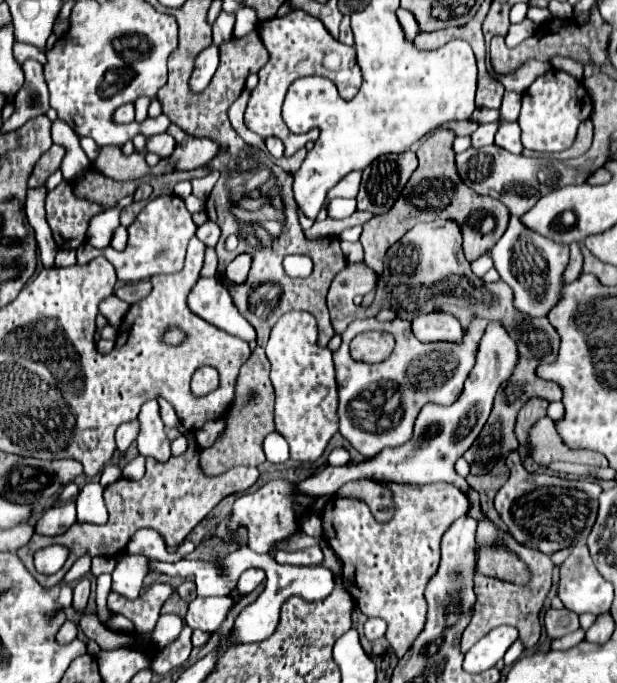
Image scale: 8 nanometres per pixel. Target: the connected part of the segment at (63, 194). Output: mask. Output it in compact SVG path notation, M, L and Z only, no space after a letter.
M62 181L48 193L46 219L58 249L78 249L86 239L88 219L102 213L104 207L74 193L72 181Z

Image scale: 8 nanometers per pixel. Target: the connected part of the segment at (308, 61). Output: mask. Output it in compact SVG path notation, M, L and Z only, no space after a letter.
M292 11L286 17L262 21L258 25L258 33L260 33L264 47L270 53L270 59L258 71L260 81L248 101L244 121L254 133L258 133L262 137L272 135L272 137L282 139L286 145L286 155L292 155L298 149L302 149L308 141L316 141L320 131L314 128L306 135L296 135L284 125L280 109L282 109L282 101L284 101L284 95L286 95L290 83L296 81L298 77L322 75L322 77L328 77L330 81L334 81L334 85L338 87L338 91L344 99L352 99L362 85L362 71L356 63L354 47L346 47L340 41L336 41L334 37L328 37L328 31L324 29L324 25L320 25L320 21L316 21L316 17L312 17L304 11Z

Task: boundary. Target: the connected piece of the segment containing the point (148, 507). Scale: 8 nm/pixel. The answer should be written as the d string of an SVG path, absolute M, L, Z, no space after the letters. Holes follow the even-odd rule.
M188 433L186 437L190 441L190 447L184 455L170 457L166 463L160 463L154 457L148 457L146 475L140 481L118 479L104 489L104 499L106 499L106 507L108 507L108 515L110 515L106 525L76 523L76 525L72 525L72 529L68 529L60 537L34 535L28 545L18 549L18 557L28 567L28 571L38 579L38 583L42 587L50 589L50 587L58 585L64 579L62 575L84 553L104 551L104 557L114 557L116 553L120 553L120 549L126 549L132 535L142 527L150 527L150 529L160 531L162 537L166 539L168 547L178 547L186 539L186 535L212 511L214 505L218 505L224 497L228 497L232 493L240 493L240 491L250 489L258 481L260 471L256 467L236 467L236 469L230 469L228 473L224 473L220 477L204 477L204 473L200 469L200 463L198 463L198 453L200 453L198 443L194 441L192 433ZM54 543L64 545L70 551L68 559L66 559L66 565L60 571L60 575L56 575L56 577L38 577L38 573L34 569L34 553L38 549L44 549L44 547L54 545Z

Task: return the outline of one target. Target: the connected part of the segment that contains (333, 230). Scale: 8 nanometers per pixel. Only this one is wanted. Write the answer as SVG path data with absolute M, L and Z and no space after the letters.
M326 219L326 221L316 221L312 225L312 229L306 231L308 233L308 239L312 237L328 237L328 235L340 235L340 221L332 221L332 219Z

